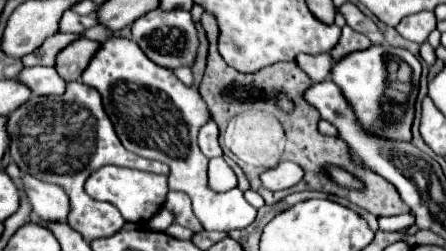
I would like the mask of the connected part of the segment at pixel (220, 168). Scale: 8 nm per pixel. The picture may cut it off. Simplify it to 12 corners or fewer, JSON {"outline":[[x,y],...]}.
{"outline":[[223,158],[209,160],[209,188],[237,188],[237,176]]}

